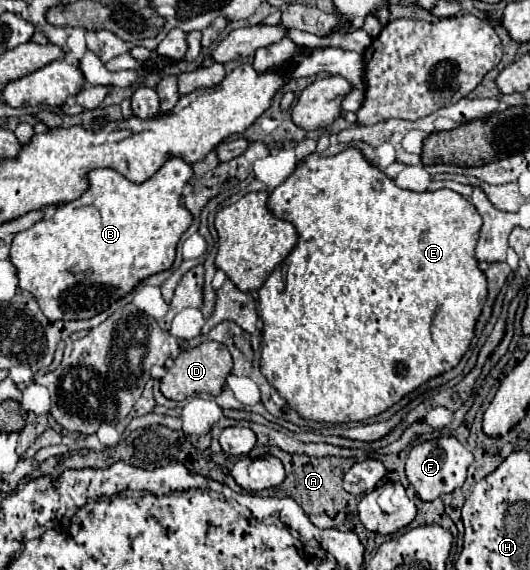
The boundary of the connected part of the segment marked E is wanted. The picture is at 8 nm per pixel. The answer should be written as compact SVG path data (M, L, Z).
M349 147L333 157L321 157L311 153L305 157L297 169L269 193L267 209L281 217L297 229L297 245L287 255L287 259L269 275L269 279L259 289L257 311L263 321L263 337L261 337L261 373L269 381L271 387L279 391L279 395L303 417L311 421L325 421L325 423L353 423L353 421L367 421L373 415L383 413L397 401L401 401L407 393L437 377L449 369L453 369L463 353L467 351L477 317L483 309L487 297L487 279L483 271L477 267L475 259L475 243L479 239L481 229L481 215L477 209L459 193L451 189L439 191L407 191L395 185L383 171L369 165L361 151Z

